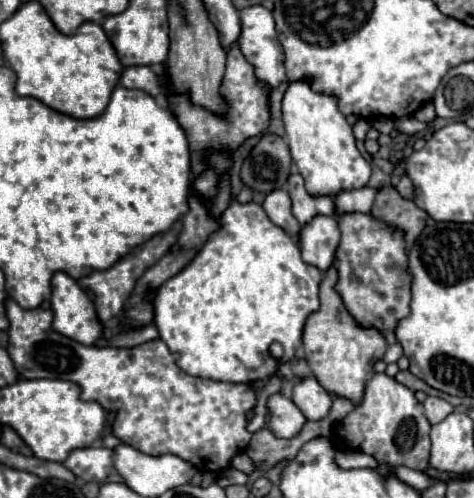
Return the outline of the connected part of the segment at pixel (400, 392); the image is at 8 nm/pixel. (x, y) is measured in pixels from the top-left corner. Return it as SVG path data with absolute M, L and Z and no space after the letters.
M374 374L366 384L360 404L340 422L340 434L332 440L340 448L360 450L374 456L380 466L374 468L380 476L394 476L396 466L408 466L412 470L426 470L430 458L430 422L424 416L422 404L414 398L414 392L386 374Z

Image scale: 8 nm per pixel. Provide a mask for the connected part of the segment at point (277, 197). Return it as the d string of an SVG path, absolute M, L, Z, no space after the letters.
M272 190L272 194L266 194L262 206L264 206L268 218L276 226L280 226L282 230L286 230L294 240L298 240L300 224L292 216L292 202L290 202L288 192L284 192L284 190Z

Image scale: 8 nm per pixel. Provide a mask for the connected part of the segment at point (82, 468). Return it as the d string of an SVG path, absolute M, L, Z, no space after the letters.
M104 446L78 448L68 454L64 466L86 482L102 482L112 470L112 450Z

